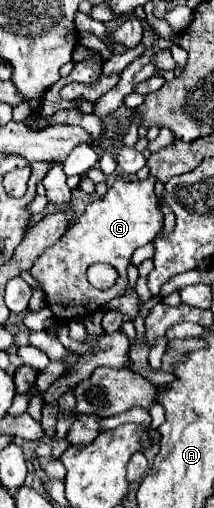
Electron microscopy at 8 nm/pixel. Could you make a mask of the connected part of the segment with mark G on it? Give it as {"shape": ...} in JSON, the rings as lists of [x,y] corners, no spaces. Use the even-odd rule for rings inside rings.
{"shape":[[[153,175],[145,181],[115,181],[109,187],[107,195],[89,203],[77,223],[71,225],[67,233],[35,261],[31,275],[43,287],[47,305],[57,319],[85,317],[87,313],[103,307],[109,299],[121,297],[125,293],[129,285],[127,267],[131,253],[137,247],[151,243],[163,229],[163,213],[159,211],[159,199],[153,191],[155,181],[157,179]],[[93,263],[109,263],[119,271],[115,287],[99,291],[87,283],[85,271]]]}

